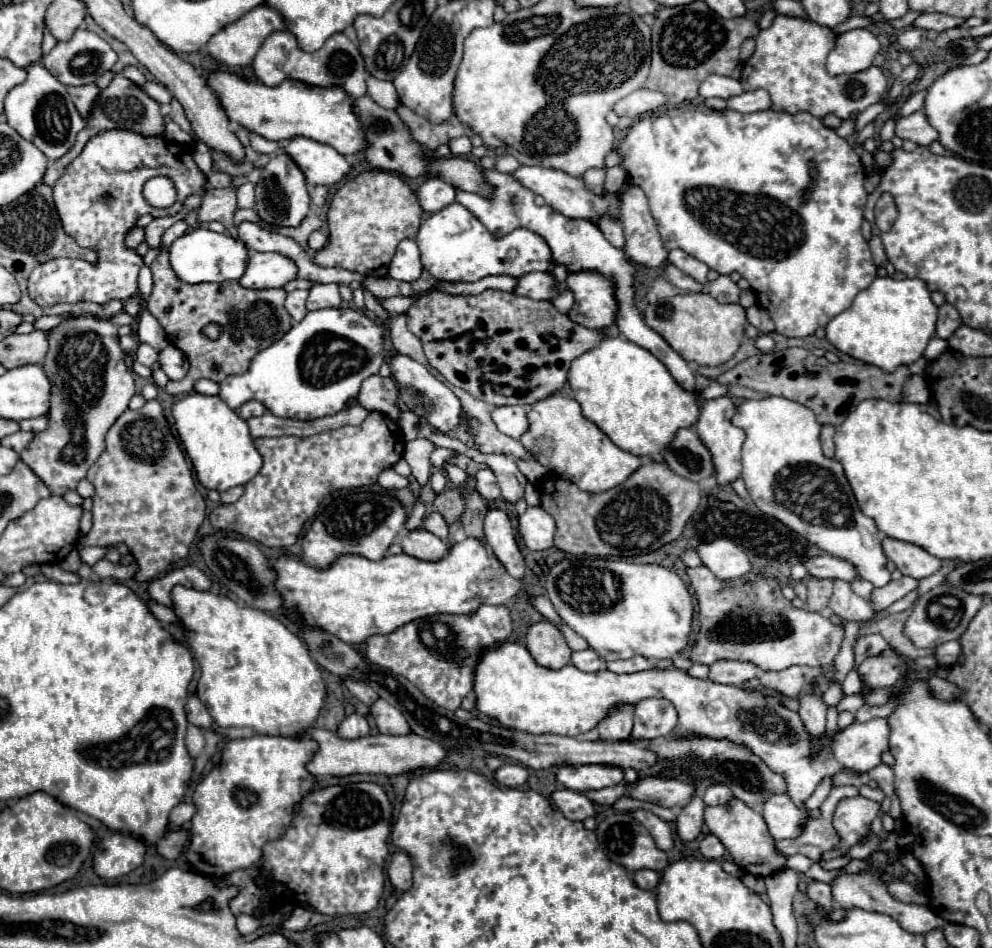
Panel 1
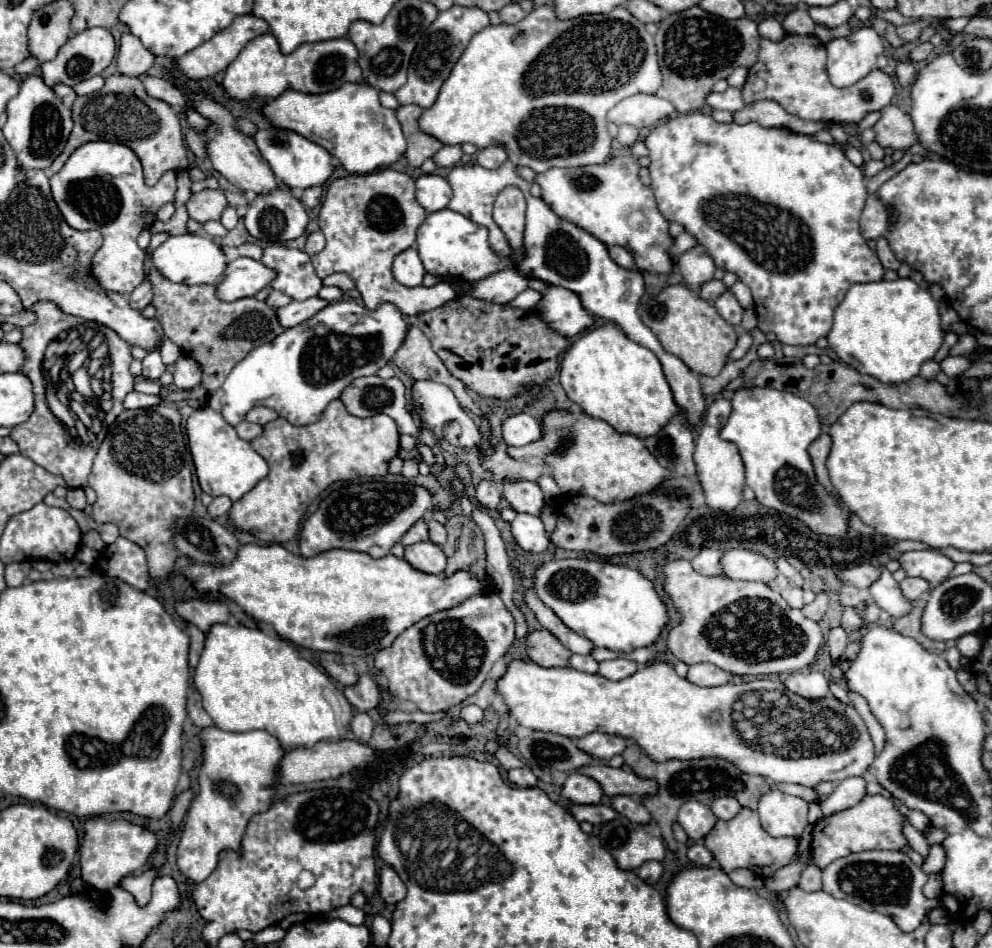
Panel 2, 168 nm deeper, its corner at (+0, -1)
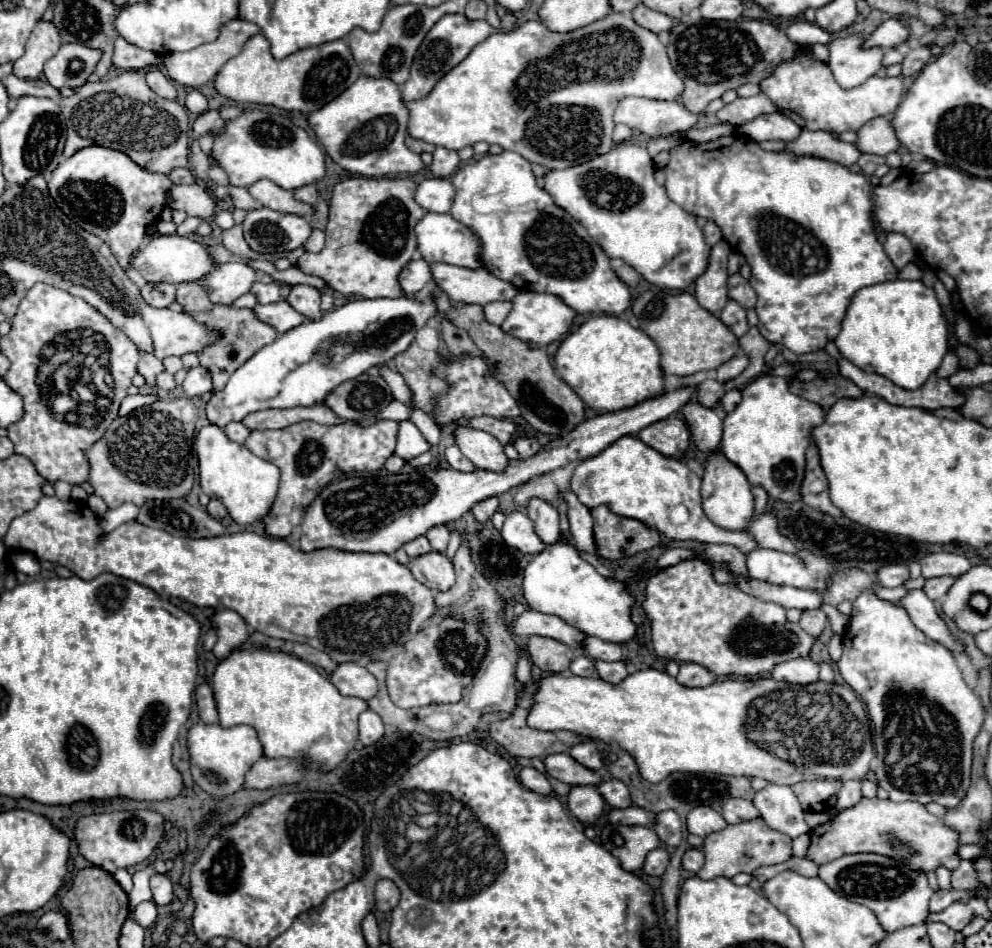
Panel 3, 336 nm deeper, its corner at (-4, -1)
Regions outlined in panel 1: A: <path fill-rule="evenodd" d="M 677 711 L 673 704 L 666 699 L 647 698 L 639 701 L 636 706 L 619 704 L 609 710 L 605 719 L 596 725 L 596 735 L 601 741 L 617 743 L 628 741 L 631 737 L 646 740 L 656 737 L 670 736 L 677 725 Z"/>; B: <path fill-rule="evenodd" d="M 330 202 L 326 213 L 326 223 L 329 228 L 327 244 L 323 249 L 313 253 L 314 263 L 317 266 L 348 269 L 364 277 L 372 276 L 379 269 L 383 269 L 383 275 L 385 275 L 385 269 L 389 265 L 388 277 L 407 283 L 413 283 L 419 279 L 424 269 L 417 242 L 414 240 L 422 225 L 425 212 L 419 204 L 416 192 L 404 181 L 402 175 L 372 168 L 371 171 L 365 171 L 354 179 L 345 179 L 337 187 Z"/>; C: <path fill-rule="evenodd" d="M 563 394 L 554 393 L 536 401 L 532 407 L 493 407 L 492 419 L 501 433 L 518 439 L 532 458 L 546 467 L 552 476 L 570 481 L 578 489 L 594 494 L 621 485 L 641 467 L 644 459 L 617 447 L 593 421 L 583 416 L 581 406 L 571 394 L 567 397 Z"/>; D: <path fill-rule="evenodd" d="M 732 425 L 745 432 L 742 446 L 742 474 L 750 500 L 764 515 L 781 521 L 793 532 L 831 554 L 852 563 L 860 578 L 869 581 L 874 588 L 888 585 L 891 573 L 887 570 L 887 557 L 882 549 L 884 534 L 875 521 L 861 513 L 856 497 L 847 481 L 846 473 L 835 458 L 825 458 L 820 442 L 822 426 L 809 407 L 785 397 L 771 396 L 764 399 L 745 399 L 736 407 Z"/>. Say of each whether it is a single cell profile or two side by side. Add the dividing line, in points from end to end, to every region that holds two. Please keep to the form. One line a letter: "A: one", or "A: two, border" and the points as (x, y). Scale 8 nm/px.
A: two, border (634, 706), (631, 730), (633, 736)
B: two, border (413, 240), (405, 238), (396, 247), (389, 265)
C: two, border (529, 407), (526, 415), (528, 428), (519, 439)
D: one

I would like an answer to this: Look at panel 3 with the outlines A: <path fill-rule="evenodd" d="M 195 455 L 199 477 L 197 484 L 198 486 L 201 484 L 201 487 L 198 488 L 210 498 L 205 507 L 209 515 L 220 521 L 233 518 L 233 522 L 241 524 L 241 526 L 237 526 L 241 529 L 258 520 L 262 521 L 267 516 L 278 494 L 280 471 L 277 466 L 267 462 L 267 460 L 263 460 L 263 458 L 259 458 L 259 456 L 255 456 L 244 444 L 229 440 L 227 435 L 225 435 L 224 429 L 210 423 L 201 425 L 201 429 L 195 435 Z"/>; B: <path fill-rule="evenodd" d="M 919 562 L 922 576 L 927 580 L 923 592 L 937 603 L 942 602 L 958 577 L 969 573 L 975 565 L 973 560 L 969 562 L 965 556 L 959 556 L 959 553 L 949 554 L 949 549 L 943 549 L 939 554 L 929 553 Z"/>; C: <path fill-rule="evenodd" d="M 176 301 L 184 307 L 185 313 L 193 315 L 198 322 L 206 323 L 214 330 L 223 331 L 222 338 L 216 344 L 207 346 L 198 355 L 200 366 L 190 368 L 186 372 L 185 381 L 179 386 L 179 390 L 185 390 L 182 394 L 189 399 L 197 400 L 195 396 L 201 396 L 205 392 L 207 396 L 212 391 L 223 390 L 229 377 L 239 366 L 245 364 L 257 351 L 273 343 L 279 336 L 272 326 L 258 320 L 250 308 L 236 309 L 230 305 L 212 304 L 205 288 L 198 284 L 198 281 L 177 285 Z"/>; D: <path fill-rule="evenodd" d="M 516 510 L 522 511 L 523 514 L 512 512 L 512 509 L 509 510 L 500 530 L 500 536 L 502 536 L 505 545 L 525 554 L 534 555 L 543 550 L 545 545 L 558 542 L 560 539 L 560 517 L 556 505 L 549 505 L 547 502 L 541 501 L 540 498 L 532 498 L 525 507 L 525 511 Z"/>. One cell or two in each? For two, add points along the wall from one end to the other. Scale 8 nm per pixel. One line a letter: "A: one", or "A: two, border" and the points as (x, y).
A: two, border (210, 499), (215, 497), (224, 506), (228, 517)
B: two, border (958, 576), (940, 575), (926, 579)
C: two, border (200, 366), (210, 375), (213, 390)
D: two, border (526, 511), (527, 516), (532, 521), (536, 535), (545, 544)

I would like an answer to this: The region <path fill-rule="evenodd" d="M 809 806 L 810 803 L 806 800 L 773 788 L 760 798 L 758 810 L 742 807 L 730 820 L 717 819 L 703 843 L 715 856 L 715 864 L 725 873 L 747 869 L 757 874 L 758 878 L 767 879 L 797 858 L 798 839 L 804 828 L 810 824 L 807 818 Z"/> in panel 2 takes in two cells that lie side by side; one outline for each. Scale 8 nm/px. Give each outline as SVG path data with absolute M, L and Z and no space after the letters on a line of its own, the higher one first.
M773 788L760 798L756 811L761 826L769 836L799 839L804 828L810 824L807 818L809 806L806 800Z
M742 807L740 812L730 820L717 819L715 826L706 834L703 843L715 856L715 864L725 873L729 874L732 870L737 869L747 869L761 879L767 879L780 868L789 866L798 855L798 839L769 836L761 826L757 811L746 807Z

